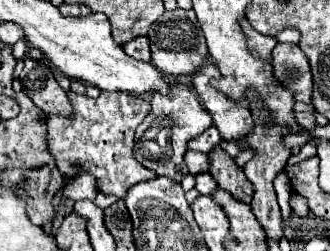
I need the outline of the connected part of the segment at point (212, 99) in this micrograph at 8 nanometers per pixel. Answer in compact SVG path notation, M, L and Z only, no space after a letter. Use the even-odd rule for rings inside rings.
M205 64L195 72L191 80L191 88L197 92L197 98L203 104L203 108L211 114L213 124L217 126L221 138L227 142L243 140L253 128L249 102L247 100L237 102L225 96L217 88L217 82L219 82L217 66Z

